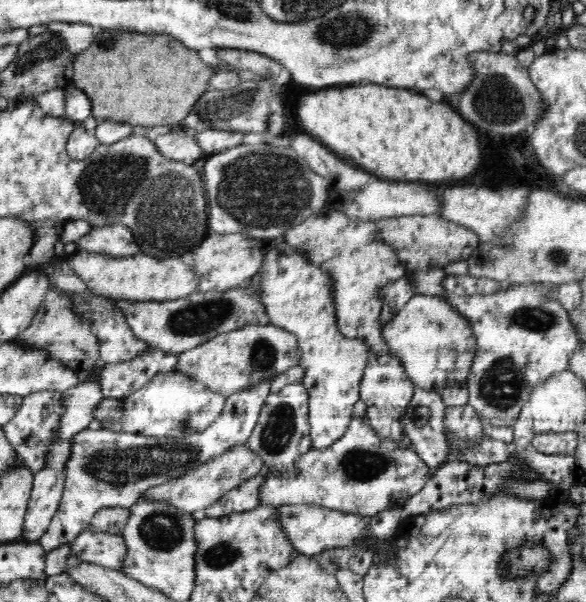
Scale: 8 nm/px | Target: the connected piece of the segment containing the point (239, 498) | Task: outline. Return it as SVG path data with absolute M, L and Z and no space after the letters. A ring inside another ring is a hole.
M263 469L255 477L245 480L240 486L229 490L222 495L220 500L205 508L200 515L208 518L218 518L232 513L254 510L256 506L261 505L260 486L266 480L266 473L268 471Z

